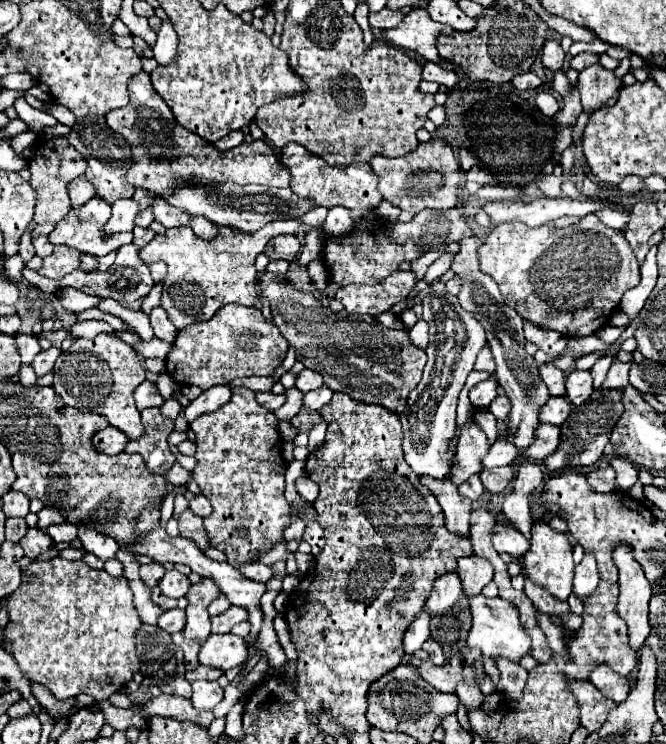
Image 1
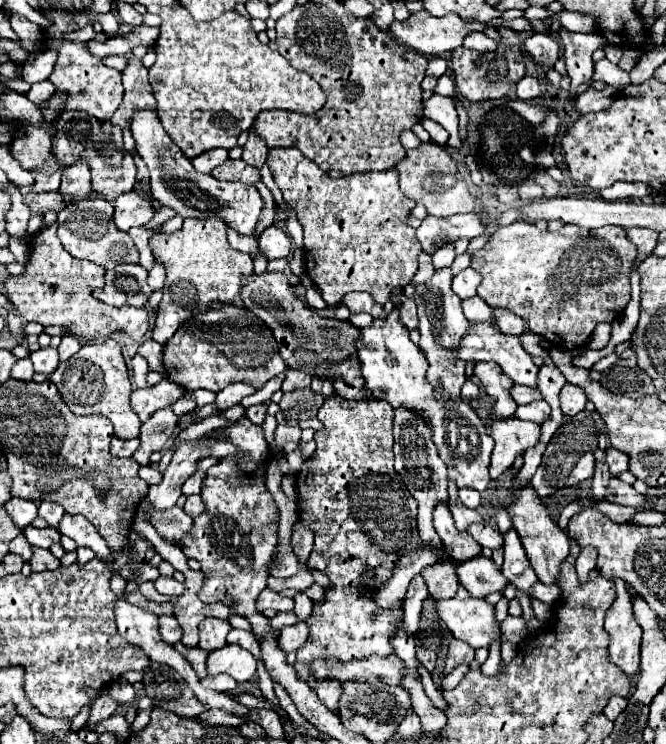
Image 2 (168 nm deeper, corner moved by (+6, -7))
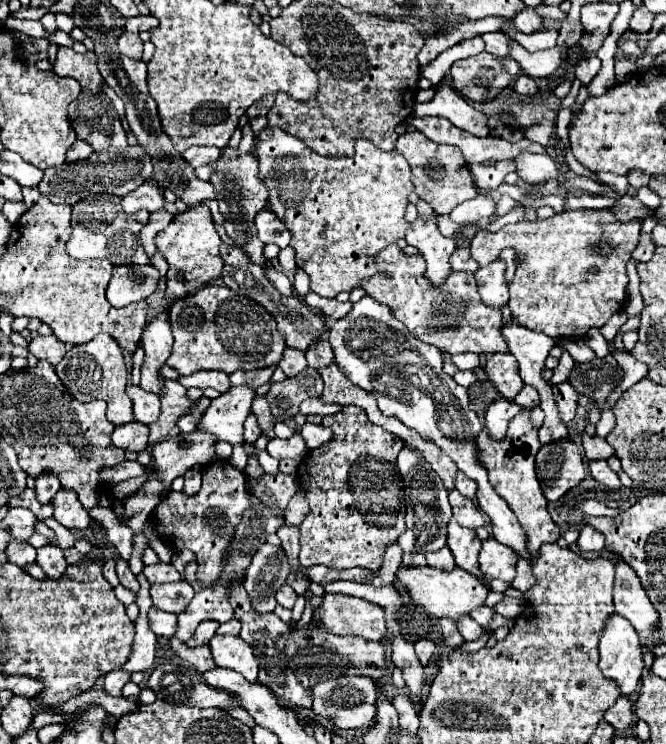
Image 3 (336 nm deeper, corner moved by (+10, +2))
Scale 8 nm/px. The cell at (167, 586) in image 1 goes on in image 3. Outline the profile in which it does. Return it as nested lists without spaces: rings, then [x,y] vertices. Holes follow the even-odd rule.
[[[156,563],[156,565],[144,567],[144,575],[152,585],[180,581],[180,573],[174,569],[174,565],[166,565],[166,563]]]

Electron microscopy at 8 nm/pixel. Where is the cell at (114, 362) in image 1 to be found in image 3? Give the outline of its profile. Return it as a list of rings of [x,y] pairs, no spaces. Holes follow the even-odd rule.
[[[100,333],[90,343],[74,345],[66,353],[66,357],[56,365],[56,373],[58,373],[60,381],[66,385],[66,389],[78,401],[104,399],[108,403],[108,419],[114,425],[126,425],[126,423],[134,421],[130,397],[124,391],[126,389],[126,383],[128,383],[124,355],[122,355],[122,349],[118,345],[114,345],[114,341],[110,339],[110,335]]]

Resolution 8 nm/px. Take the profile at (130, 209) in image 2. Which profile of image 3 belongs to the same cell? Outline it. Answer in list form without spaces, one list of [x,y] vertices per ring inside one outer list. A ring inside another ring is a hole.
[[[152,183],[140,185],[136,191],[128,193],[128,195],[122,199],[122,209],[124,209],[126,213],[134,213],[134,211],[138,211],[138,209],[142,209],[142,207],[152,213],[152,211],[160,209],[162,205],[164,205],[164,195],[162,195],[162,191],[160,191],[156,185],[152,185]]]

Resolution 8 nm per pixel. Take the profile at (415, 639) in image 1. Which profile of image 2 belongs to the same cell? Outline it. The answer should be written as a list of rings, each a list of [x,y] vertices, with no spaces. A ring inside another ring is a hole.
[[[416,576],[406,592],[404,598],[404,628],[406,632],[418,632],[418,622],[420,622],[420,614],[422,614],[422,604],[428,598],[428,590],[426,584],[422,582],[422,576]]]

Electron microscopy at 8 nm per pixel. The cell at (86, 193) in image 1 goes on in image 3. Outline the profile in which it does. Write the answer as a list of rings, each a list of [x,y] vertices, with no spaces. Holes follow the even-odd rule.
[[[78,139],[70,149],[68,149],[68,163],[76,163],[76,161],[82,161],[82,159],[86,159],[88,155],[92,153],[92,147],[86,143],[86,141],[82,141],[82,139]]]

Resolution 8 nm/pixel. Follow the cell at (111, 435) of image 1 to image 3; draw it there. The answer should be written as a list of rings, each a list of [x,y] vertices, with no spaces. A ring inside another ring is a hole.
[[[136,421],[120,425],[112,433],[112,443],[122,451],[134,451],[134,453],[144,451],[148,447],[148,427]]]

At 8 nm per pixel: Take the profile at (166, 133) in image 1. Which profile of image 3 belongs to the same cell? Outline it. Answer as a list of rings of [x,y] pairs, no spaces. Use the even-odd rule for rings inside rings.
[[[120,33],[118,37],[118,49],[128,55],[130,59],[140,59],[142,57],[142,39],[136,33]]]

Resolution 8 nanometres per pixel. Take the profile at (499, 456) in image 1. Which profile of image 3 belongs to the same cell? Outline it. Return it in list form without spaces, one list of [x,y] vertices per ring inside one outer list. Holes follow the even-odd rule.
[[[498,399],[494,401],[488,411],[486,411],[486,427],[490,429],[490,435],[494,439],[502,439],[506,435],[506,429],[508,429],[508,423],[514,415],[518,415],[522,409],[514,403],[514,401],[508,401],[508,399]]]

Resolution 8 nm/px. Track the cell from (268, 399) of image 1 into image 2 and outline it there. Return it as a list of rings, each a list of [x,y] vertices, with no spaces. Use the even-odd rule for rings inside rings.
[[[256,404],[256,406],[246,408],[246,418],[250,418],[254,424],[262,424],[266,414],[268,414],[266,412],[266,404]]]

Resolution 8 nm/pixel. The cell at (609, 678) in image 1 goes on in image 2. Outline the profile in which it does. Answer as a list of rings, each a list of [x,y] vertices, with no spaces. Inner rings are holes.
[[[612,696],[612,698],[608,698],[608,704],[604,706],[604,716],[614,720],[614,718],[624,710],[624,706],[626,706],[626,698],[622,698],[622,696]]]

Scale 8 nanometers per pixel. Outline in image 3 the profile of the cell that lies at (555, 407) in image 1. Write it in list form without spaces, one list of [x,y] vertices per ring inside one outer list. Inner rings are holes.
[[[524,385],[522,391],[514,397],[514,401],[516,401],[520,407],[530,409],[530,407],[538,407],[538,405],[540,405],[540,395],[538,395],[536,387],[532,387],[532,385]]]

